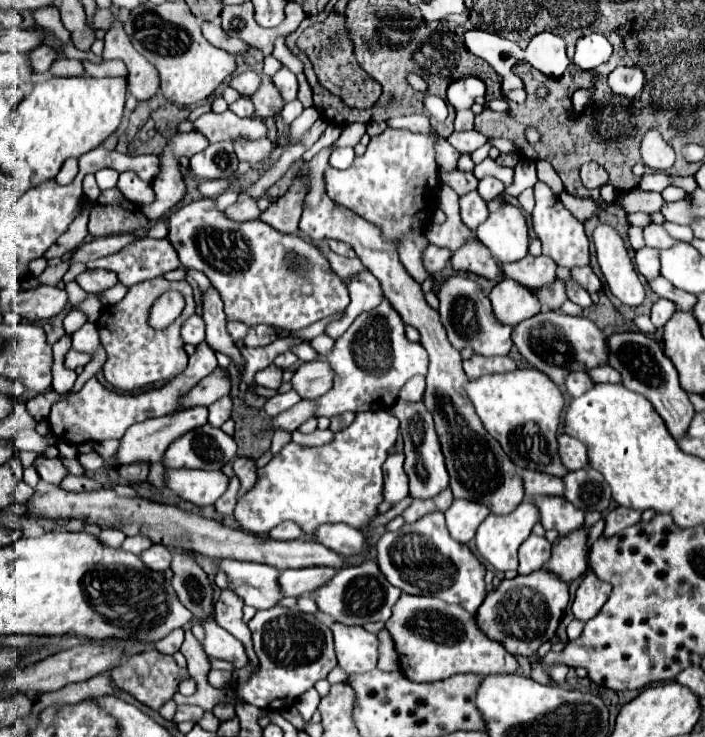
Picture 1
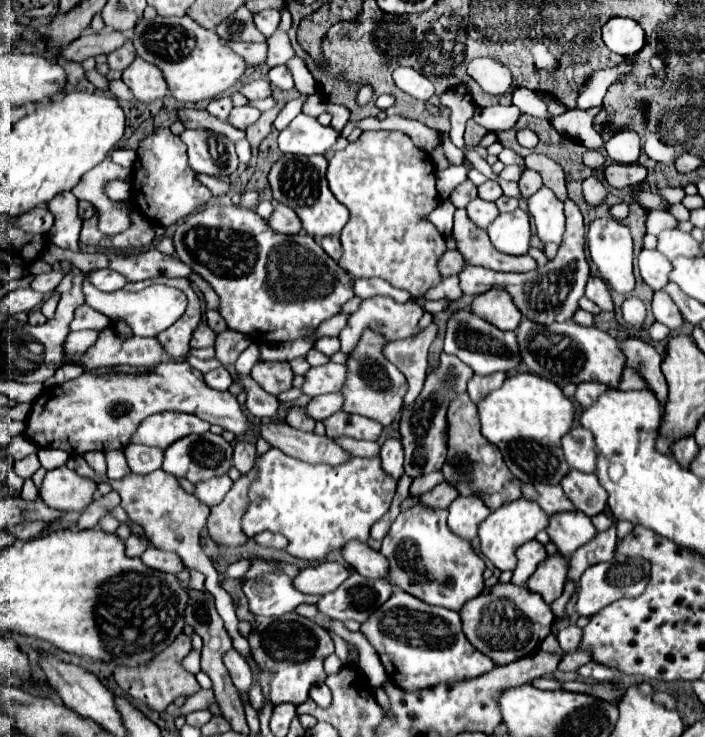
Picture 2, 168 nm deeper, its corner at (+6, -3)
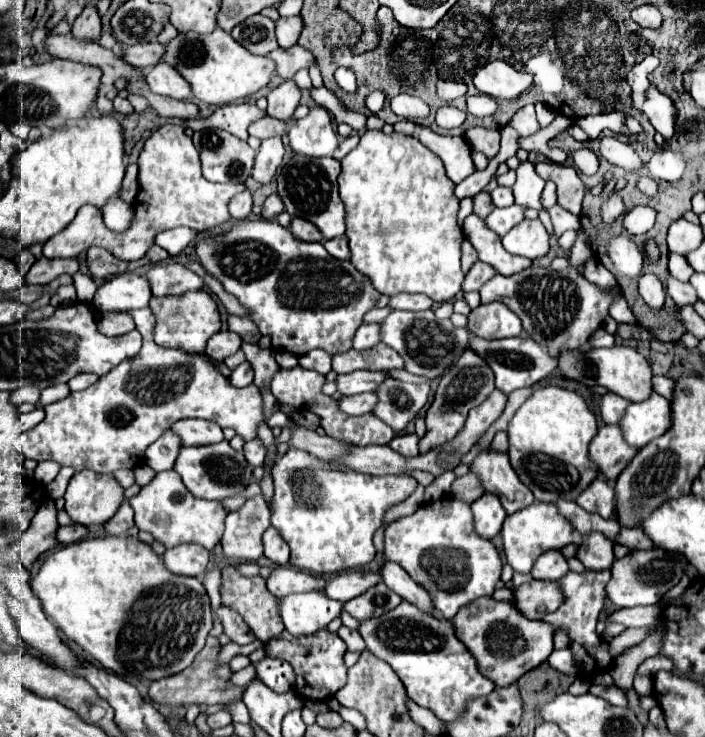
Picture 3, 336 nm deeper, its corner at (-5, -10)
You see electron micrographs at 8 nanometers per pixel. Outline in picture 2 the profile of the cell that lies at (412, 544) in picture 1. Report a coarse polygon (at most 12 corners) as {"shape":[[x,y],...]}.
{"shape":[[415,504],[383,538],[389,582],[457,612],[485,562],[449,532],[447,510]]}

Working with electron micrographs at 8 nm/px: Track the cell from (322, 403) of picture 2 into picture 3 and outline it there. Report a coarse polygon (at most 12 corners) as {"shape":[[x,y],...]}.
{"shape":[[374,393],[340,399],[346,415],[370,413],[376,405]]}

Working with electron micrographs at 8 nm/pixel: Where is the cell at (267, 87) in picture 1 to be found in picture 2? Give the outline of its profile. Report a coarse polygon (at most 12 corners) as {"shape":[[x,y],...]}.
{"shape":[[277,108],[263,112],[253,126],[247,128],[247,140],[253,150],[269,136]]}

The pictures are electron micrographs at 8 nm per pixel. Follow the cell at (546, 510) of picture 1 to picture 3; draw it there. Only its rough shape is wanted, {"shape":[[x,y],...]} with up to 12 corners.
{"shape":[[598,531],[582,537],[576,557],[590,571],[608,569],[614,541]]}

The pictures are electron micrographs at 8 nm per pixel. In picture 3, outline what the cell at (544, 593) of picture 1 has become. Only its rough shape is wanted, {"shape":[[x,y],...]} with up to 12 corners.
{"shape":[[478,599],[452,623],[496,687],[552,653],[554,627]]}

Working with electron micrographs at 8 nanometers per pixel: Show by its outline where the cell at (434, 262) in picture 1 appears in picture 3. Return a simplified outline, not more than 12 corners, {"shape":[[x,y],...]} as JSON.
{"shape":[[482,261],[470,267],[462,291],[478,291],[496,269]]}

